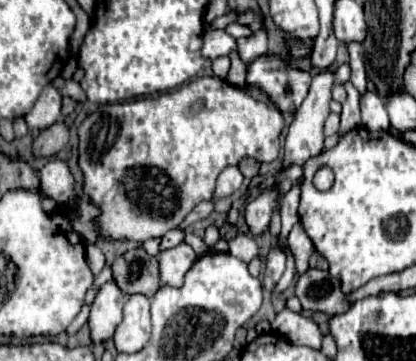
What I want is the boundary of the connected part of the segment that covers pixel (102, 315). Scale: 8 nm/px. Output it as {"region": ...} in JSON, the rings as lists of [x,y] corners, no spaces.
{"region":[[[108,281],[98,291],[90,311],[90,319],[88,319],[92,343],[104,343],[112,339],[116,327],[122,321],[124,303],[126,303],[126,295],[118,291],[118,285],[114,281]]]}

